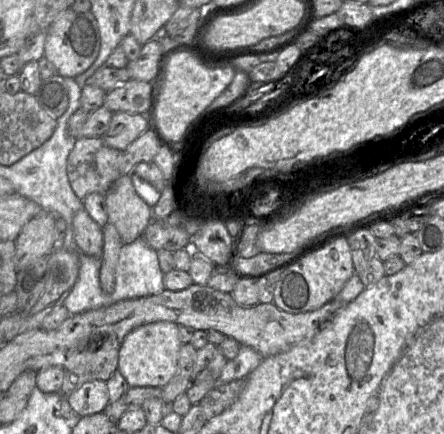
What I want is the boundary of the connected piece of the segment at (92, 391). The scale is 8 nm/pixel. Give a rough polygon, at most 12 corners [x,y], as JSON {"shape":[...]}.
{"shape":[[103,380],[85,382],[68,395],[81,417],[109,403]]}

